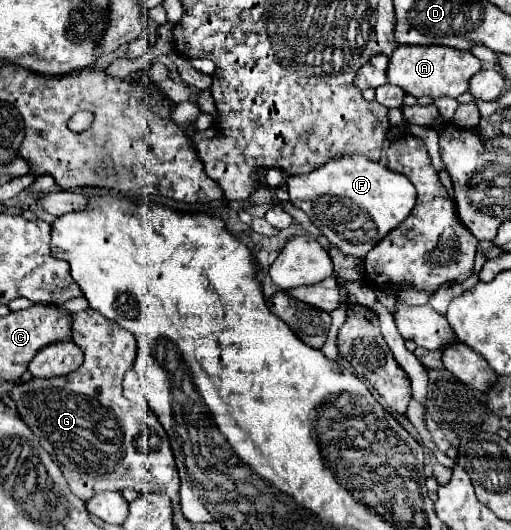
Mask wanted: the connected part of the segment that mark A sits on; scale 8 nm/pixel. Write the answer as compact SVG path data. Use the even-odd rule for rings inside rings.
M399 45L393 55L389 57L387 79L391 85L405 89L409 95L415 97L453 97L457 99L461 93L469 89L469 79L481 71L481 61L473 57L469 51L455 51L453 47L443 45Z

